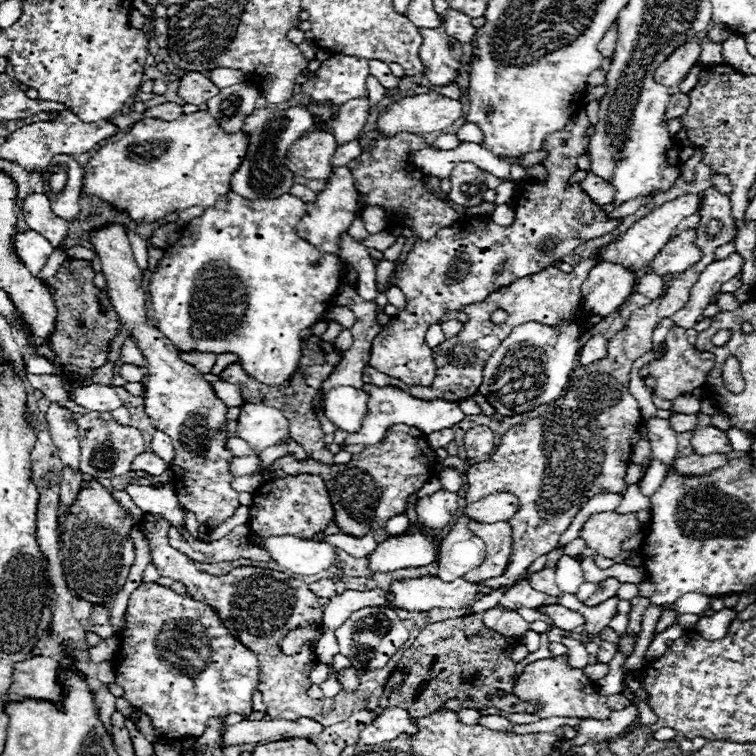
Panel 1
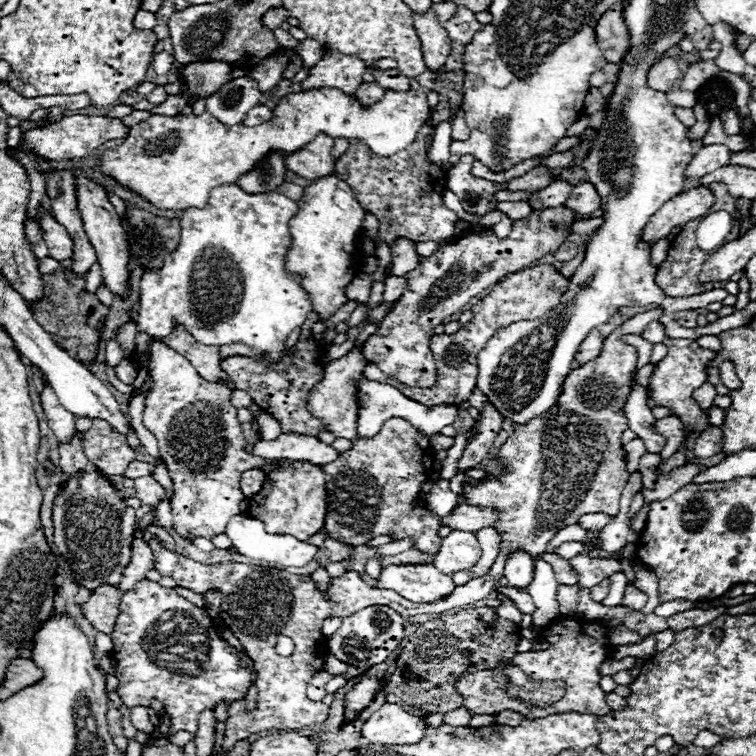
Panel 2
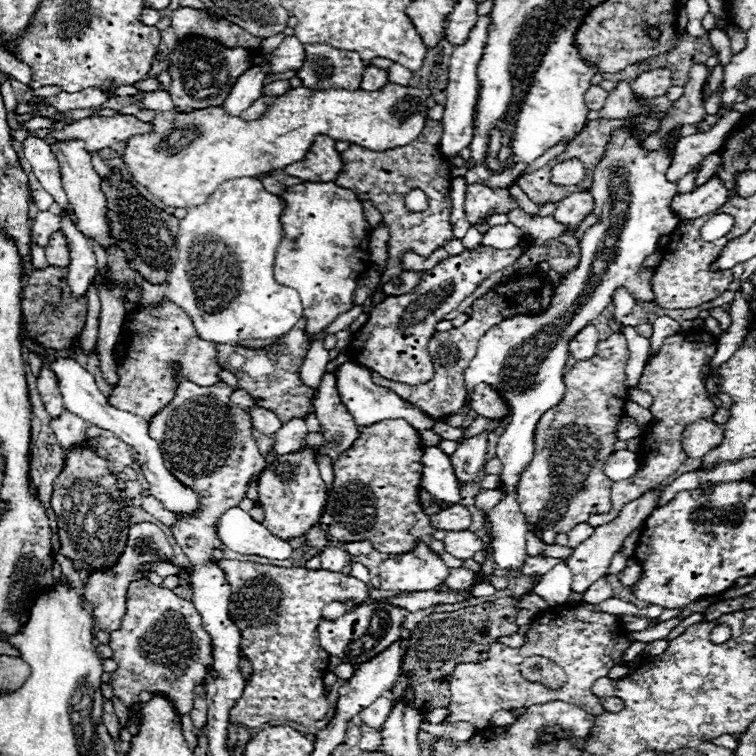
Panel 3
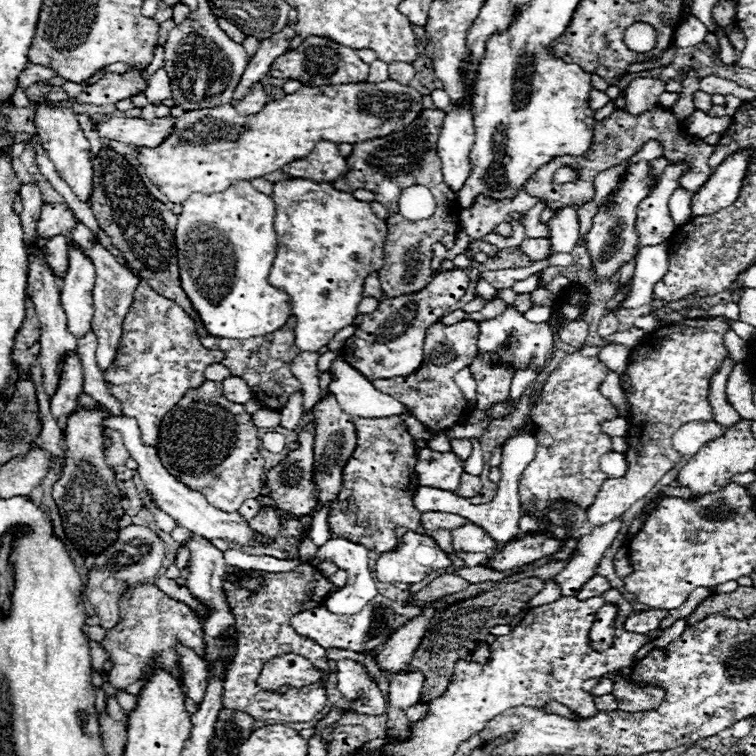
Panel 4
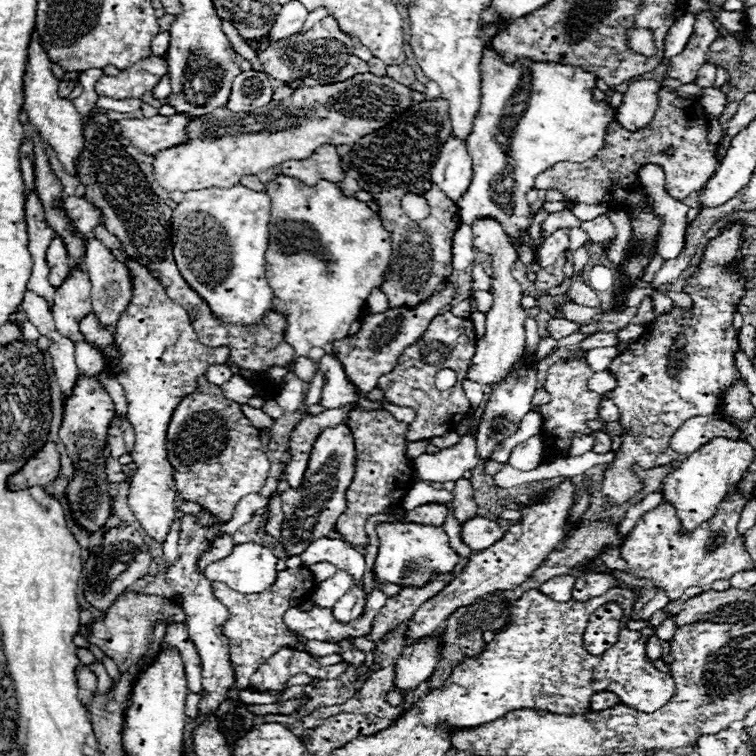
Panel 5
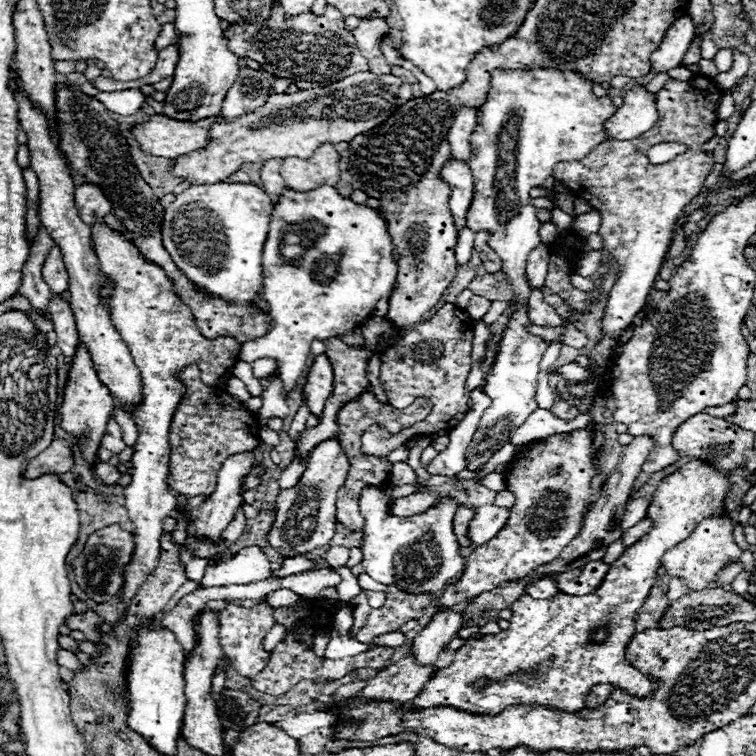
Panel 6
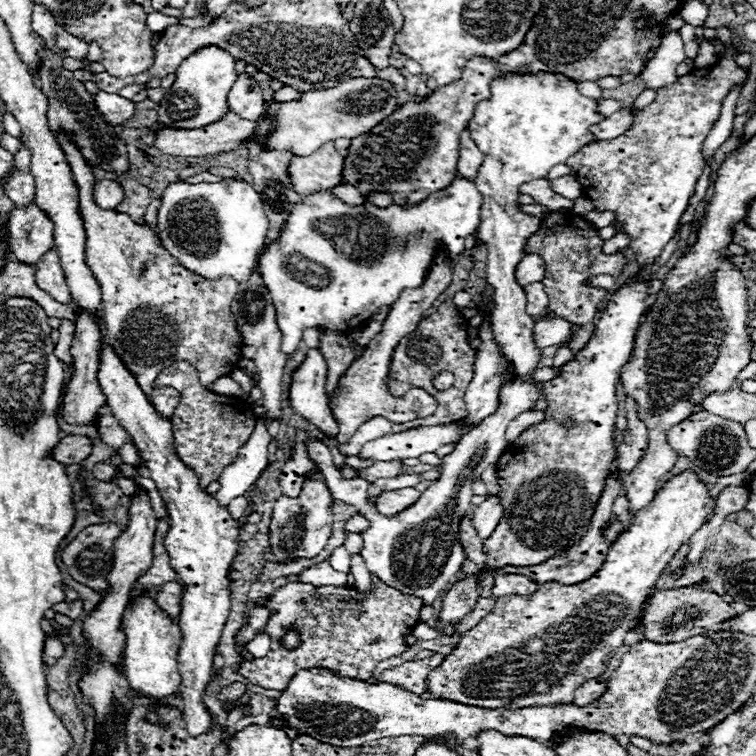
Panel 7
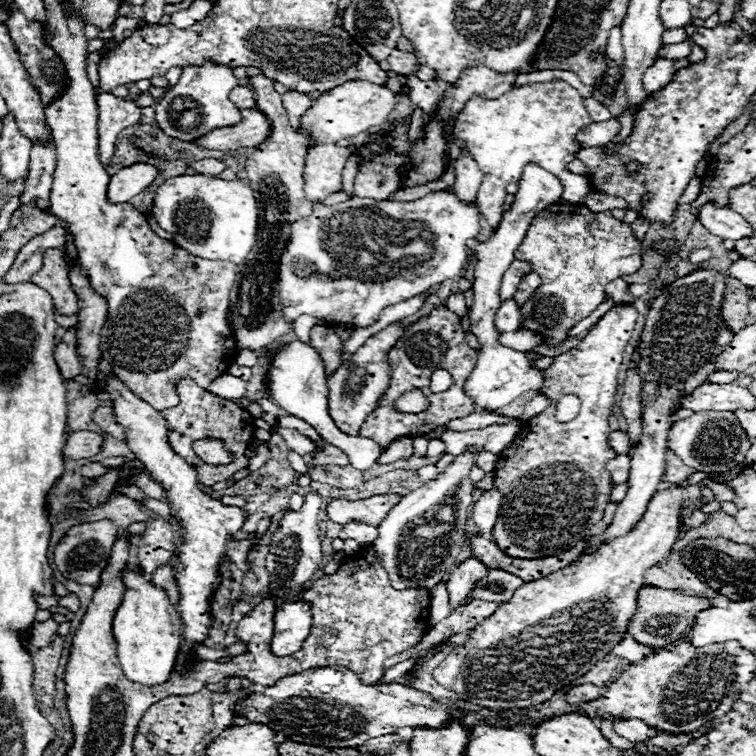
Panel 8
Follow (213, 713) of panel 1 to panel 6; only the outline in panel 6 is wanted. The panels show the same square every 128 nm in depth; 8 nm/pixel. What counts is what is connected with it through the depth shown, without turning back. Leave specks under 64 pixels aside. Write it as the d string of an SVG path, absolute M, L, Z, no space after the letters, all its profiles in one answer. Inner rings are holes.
M88 610L84 614L74 614L70 620L68 620L68 628L70 630L80 630L84 632L84 636L88 638L88 642L92 644L100 644L100 638L102 638L102 626L104 626L104 618L100 618L96 612Z

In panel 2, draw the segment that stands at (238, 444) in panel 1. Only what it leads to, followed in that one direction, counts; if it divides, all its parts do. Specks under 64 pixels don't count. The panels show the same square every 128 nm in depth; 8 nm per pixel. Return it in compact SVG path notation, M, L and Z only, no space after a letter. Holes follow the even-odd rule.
M282 434L278 440L258 440L254 444L254 450L250 450L250 444L246 450L254 456L262 456L268 460L308 460L312 464L322 466L334 460L338 460L338 452L320 440L312 436L296 436L296 434Z

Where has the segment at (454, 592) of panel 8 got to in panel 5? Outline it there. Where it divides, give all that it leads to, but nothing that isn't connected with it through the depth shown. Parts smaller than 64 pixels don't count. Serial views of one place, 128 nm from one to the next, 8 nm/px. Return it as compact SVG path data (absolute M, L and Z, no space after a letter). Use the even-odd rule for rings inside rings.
M436 636L430 638L422 638L416 644L410 644L404 648L402 656L396 660L396 690L398 692L406 692L410 688L416 688L418 684L426 682L432 672L434 666L438 662L438 640Z

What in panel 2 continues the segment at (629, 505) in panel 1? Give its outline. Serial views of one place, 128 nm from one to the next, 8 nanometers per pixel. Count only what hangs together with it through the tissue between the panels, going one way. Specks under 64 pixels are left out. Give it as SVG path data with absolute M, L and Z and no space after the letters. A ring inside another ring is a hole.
M636 438L624 445L626 452L626 467L629 474L638 470L640 458L646 453L646 448L643 440ZM588 514L588 516L582 516L580 520L578 520L578 524L582 526L582 528L590 528L590 530L602 530L610 520L612 520L614 516L606 516L606 514Z

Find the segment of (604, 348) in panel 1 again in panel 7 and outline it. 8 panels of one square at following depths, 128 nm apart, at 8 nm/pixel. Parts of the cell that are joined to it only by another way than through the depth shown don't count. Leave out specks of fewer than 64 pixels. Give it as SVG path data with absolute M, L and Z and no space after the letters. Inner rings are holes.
M536 282L536 284L528 284L524 286L526 290L526 298L528 298L528 304L526 304L526 312L536 318L536 320L542 320L548 316L548 296L544 292L544 286L542 282Z

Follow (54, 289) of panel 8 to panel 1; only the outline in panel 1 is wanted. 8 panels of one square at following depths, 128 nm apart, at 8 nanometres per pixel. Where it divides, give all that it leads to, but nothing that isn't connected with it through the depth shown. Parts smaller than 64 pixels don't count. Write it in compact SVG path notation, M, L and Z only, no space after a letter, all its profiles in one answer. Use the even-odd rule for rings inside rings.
M32 192L30 196L26 196L26 200L22 202L22 214L30 230L46 236L46 240L50 240L54 248L60 246L62 238L68 232L68 222L52 212L50 200L46 194Z

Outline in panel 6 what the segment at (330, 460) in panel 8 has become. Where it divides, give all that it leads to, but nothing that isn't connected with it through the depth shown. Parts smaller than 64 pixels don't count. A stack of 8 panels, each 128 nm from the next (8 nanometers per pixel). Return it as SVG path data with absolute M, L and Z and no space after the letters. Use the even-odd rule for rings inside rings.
M444 304L430 320L418 324L414 330L406 332L392 348L382 356L380 382L386 390L388 403L398 409L410 406L416 398L428 398L432 412L426 420L391 435L385 428L372 425L362 434L362 450L372 456L386 456L400 444L406 444L414 436L428 436L442 430L452 430L468 412L468 392L464 390L466 376L472 364L472 340L474 340L474 320L454 304Z

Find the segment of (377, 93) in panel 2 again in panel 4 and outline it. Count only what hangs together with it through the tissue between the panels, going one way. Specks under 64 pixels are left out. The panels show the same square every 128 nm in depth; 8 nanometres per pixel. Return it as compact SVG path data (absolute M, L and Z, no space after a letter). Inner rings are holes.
M374 60L374 62L370 64L370 72L368 72L368 78L366 78L366 82L370 82L370 84L376 84L376 82L384 82L384 80L388 80L386 66L382 66L382 64L384 64L382 60Z

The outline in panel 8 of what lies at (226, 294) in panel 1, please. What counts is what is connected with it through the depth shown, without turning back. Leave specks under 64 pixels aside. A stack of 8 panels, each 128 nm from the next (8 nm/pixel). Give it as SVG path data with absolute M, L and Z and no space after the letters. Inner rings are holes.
M208 174L168 178L154 196L152 212L160 228L174 234L174 244L198 258L240 264L256 244L256 198L252 188L242 180L220 180Z

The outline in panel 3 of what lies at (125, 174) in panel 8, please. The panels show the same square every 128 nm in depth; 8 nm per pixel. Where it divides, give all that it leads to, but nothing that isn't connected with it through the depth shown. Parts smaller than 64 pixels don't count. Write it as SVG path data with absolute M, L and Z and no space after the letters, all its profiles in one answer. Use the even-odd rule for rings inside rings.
M46 210L46 212L38 212L36 218L32 220L32 240L38 246L46 246L52 232L60 230L60 216Z

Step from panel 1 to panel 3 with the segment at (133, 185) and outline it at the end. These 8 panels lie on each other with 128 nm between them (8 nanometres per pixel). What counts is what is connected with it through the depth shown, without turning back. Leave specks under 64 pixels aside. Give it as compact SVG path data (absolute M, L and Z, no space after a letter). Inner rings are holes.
M386 84L378 92L366 90L310 90L310 88L290 88L286 94L278 96L272 106L268 106L266 114L260 120L246 122L242 118L234 118L218 108L204 108L190 114L156 112L156 118L150 122L154 132L150 136L132 136L122 152L122 160L132 172L132 178L148 188L158 200L166 206L174 208L190 208L200 206L208 200L208 196L226 180L244 178L244 176L260 176L276 168L284 168L302 160L302 156L312 146L314 138L324 134L332 140L342 140L350 144L358 144L362 148L370 148L374 152L384 152L390 148L402 148L418 138L426 120L426 96L418 88L402 88L398 84Z

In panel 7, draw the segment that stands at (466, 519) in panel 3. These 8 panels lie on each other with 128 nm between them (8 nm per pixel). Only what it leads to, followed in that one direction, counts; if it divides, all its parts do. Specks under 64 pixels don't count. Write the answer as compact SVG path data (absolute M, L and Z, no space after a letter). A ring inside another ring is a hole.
M402 488L402 490L390 490L378 496L376 508L380 514L384 516L392 516L398 514L406 508L410 508L414 502L418 502L420 492L416 488Z

